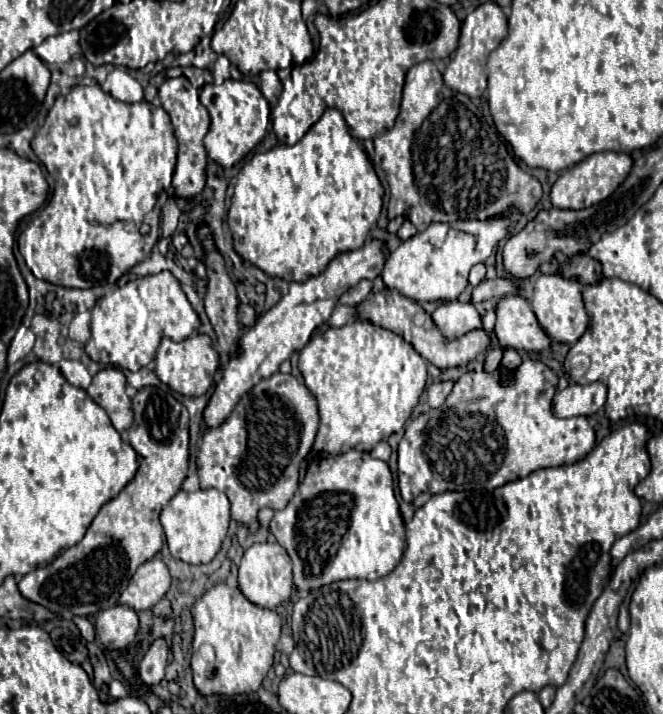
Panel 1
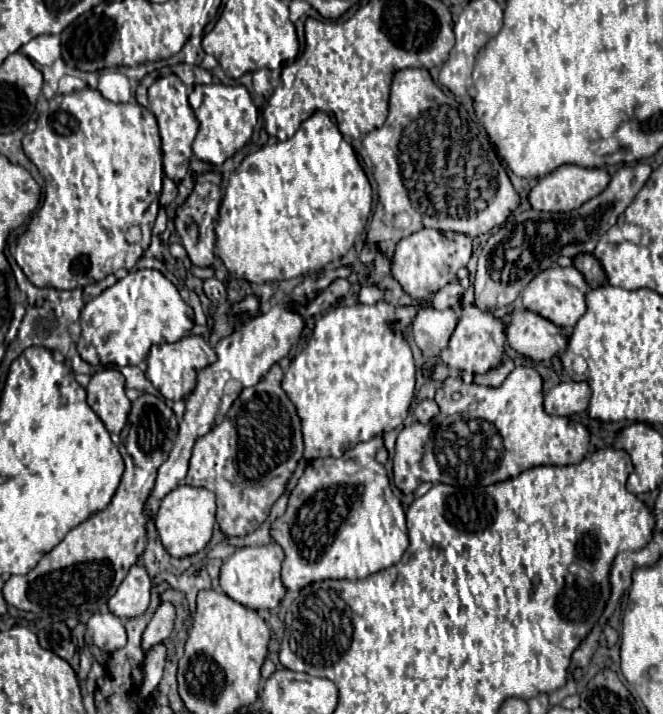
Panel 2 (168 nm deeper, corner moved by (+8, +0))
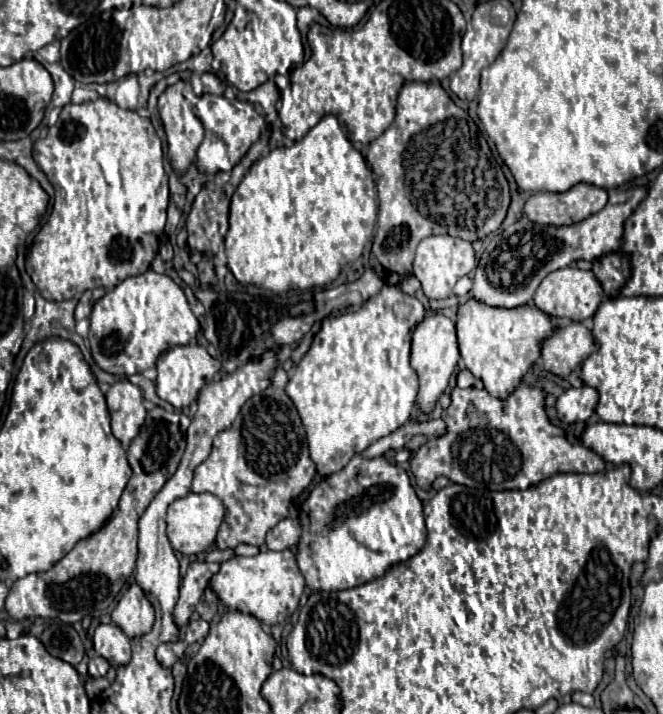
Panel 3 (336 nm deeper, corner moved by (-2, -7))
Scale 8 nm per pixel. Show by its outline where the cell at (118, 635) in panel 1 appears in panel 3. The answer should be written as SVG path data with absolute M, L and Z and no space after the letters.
M114 623L98 625L94 631L94 651L112 667L120 667L130 661L130 639Z

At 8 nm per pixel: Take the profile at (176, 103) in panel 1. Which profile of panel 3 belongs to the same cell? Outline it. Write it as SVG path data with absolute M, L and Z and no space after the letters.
M183 80L178 81L176 85L166 87L166 91L158 97L158 111L160 111L160 119L168 139L168 157L170 157L172 169L178 175L182 175L190 167L190 163L196 159L196 149L204 139L204 127L200 119L194 115L194 107L198 99L190 83Z

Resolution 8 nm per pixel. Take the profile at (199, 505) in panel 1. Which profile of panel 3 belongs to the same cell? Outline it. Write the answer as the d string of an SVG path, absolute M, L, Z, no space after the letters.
M188 493L182 499L176 499L168 505L166 523L168 523L168 539L172 547L184 555L196 555L206 551L218 533L218 527L224 519L224 505L212 493Z

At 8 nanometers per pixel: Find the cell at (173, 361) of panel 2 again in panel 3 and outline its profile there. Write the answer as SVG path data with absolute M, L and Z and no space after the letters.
M184 345L184 347L172 347L170 351L162 353L158 357L156 369L158 369L158 379L156 379L158 397L182 409L188 407L192 401L196 401L200 389L220 373L220 363L214 357L210 357L204 347Z

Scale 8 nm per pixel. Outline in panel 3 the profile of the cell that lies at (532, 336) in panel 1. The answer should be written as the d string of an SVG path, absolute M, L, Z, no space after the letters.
M582 323L558 327L552 337L542 343L542 365L546 371L568 377L580 367L586 355L594 353L594 335Z

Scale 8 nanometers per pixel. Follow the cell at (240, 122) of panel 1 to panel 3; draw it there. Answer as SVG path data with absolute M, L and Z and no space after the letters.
M202 95L194 107L194 113L206 129L206 137L196 153L196 167L206 175L232 171L232 167L248 153L252 143L258 141L264 127L264 117L260 117L248 101L228 101L226 97L218 95Z

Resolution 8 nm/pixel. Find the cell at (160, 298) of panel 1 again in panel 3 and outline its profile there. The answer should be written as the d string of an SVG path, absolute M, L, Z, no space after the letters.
M148 269L142 275L126 277L122 283L110 289L104 297L100 297L98 303L94 303L94 309L90 314L88 341L90 341L92 357L100 369L118 377L130 377L134 373L142 373L144 369L154 367L162 351L178 345L188 345L196 337L198 329L200 329L198 319L190 311L190 305L180 285L176 285L168 275L160 275Z

